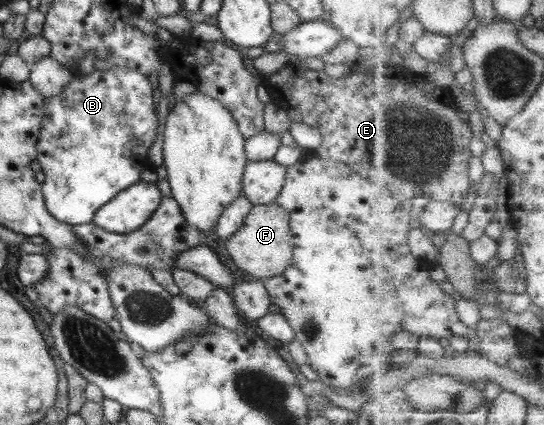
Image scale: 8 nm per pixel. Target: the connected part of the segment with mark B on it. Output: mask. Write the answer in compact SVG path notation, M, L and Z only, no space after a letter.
M110 66L109 70L95 70L85 77L74 75L59 94L45 99L35 148L36 160L45 175L41 183L44 206L53 219L71 227L91 223L101 206L121 190L139 182L142 169L152 167L147 158L157 123L151 99L152 82L135 70Z

